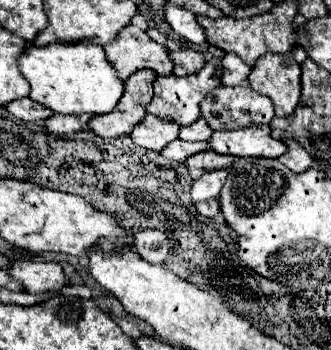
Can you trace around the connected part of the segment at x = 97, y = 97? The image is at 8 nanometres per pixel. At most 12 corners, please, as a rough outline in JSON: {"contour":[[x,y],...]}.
{"contour":[[92,42],[30,44],[18,68],[54,114],[106,114],[124,82]]}

